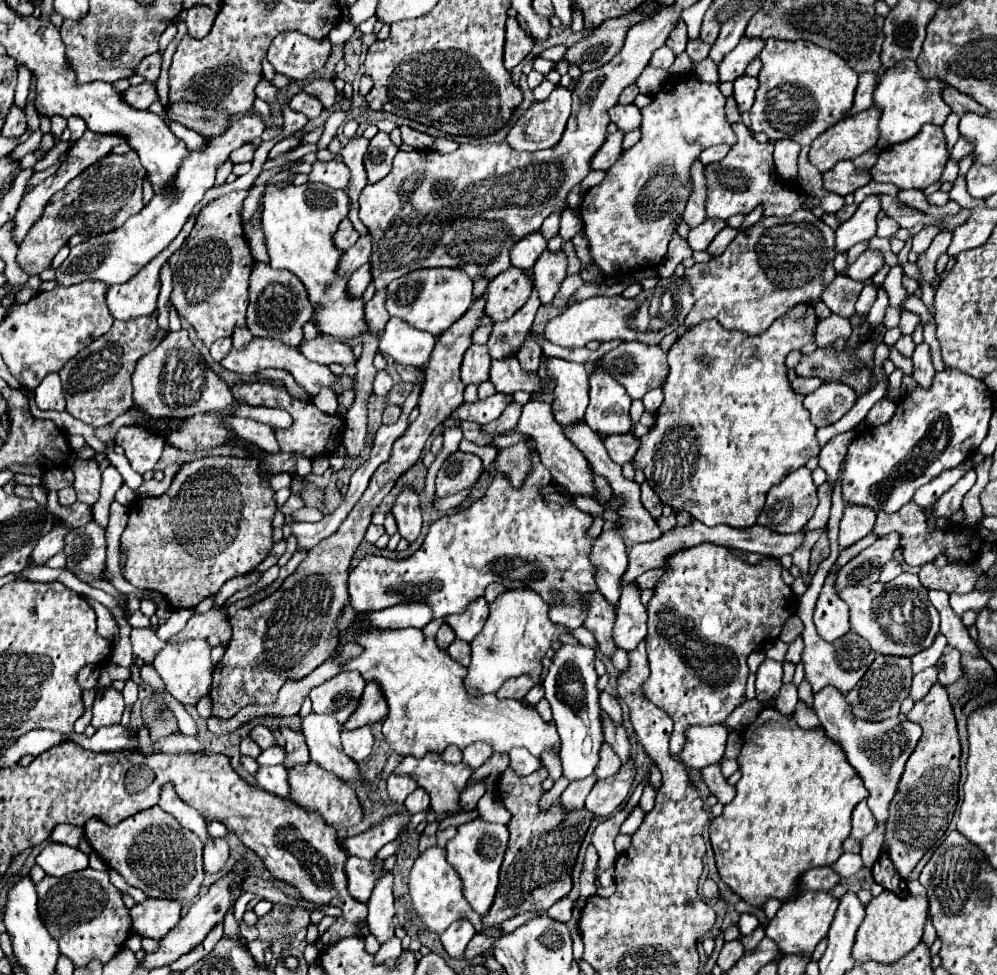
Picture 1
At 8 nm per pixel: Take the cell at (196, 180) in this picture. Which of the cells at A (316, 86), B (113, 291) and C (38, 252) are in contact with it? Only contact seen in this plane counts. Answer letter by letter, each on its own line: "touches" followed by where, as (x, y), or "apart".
A: apart
B: touches (153, 257)
C: touches (119, 227)

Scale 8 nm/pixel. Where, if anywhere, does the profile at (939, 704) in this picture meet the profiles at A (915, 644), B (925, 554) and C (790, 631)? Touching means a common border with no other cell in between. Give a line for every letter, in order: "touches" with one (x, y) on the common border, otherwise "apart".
A: apart
B: apart
C: apart

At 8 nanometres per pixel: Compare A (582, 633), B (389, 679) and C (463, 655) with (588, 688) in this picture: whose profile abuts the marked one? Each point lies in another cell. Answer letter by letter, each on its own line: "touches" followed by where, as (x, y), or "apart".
A: touches (588, 646)
B: touches (558, 735)
C: apart

